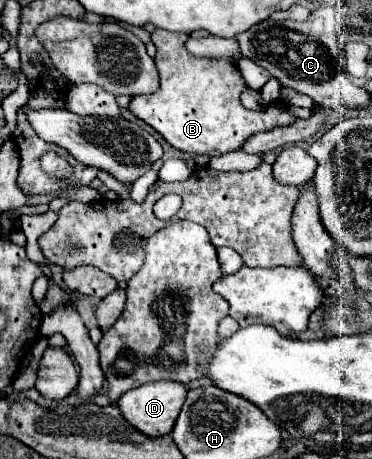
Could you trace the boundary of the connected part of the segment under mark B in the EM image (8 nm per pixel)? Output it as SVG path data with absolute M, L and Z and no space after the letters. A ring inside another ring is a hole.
M155 30L151 40L156 46L154 61L161 84L159 90L149 96L133 96L129 110L155 128L173 148L191 154L219 156L239 150L255 132L295 122L295 116L281 104L271 104L259 112L243 108L239 96L245 88L245 80L237 64L223 58L197 58L189 54L185 50L187 34Z

